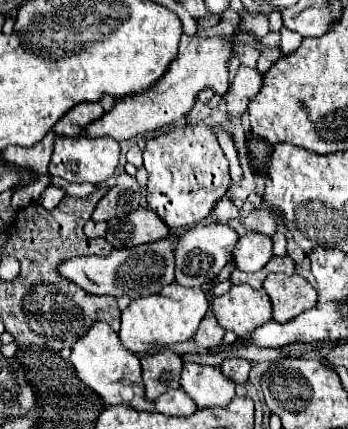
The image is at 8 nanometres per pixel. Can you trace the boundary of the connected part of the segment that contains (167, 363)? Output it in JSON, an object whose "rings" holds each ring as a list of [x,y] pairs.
{"rings":[[[162,349],[142,357],[142,377],[146,387],[146,399],[156,401],[168,389],[178,389],[182,365],[184,365],[182,357],[172,353],[170,349]]]}

